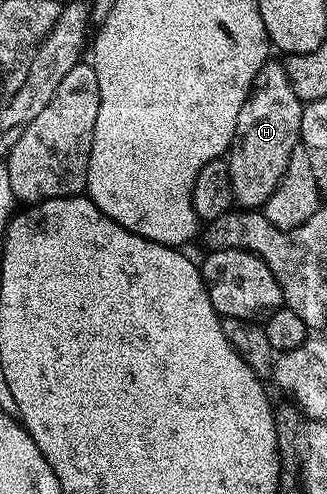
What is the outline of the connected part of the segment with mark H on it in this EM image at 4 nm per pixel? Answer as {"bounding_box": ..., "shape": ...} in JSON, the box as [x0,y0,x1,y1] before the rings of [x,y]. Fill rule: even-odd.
{"bounding_box":[226,61,305,209],"shape":[[[268,61],[255,78],[254,90],[237,117],[235,141],[226,156],[235,203],[243,209],[259,209],[279,188],[291,154],[300,146],[301,113],[305,104],[293,93],[291,78],[282,62]]]}

